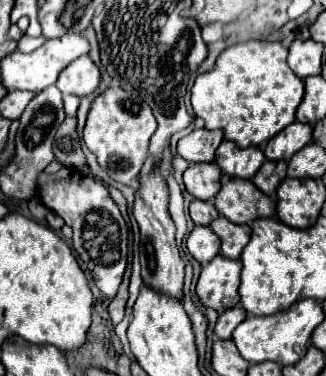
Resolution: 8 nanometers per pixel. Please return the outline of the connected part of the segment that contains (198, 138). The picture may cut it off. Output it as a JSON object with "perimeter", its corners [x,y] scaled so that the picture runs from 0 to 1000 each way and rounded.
{"perimeter":[[[598,343],[543,380],[543,407],[580,434],[641,434],[660,423],[660,402],[684,375],[684,348]]]}

